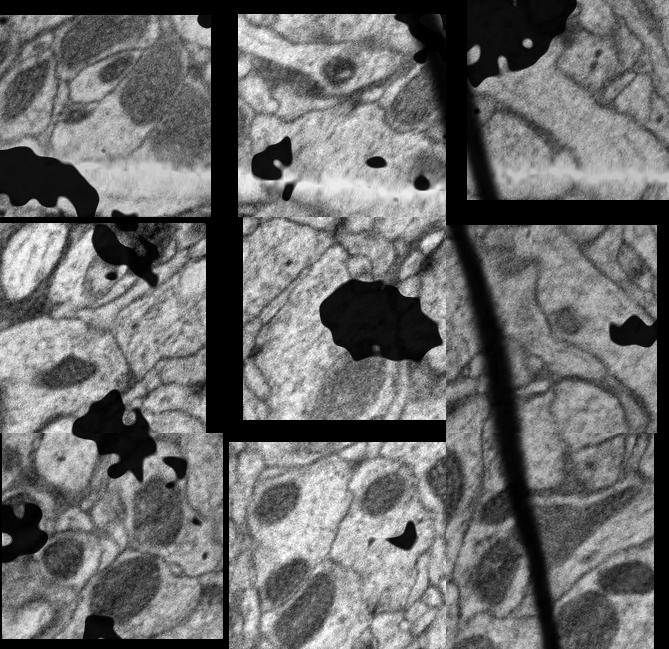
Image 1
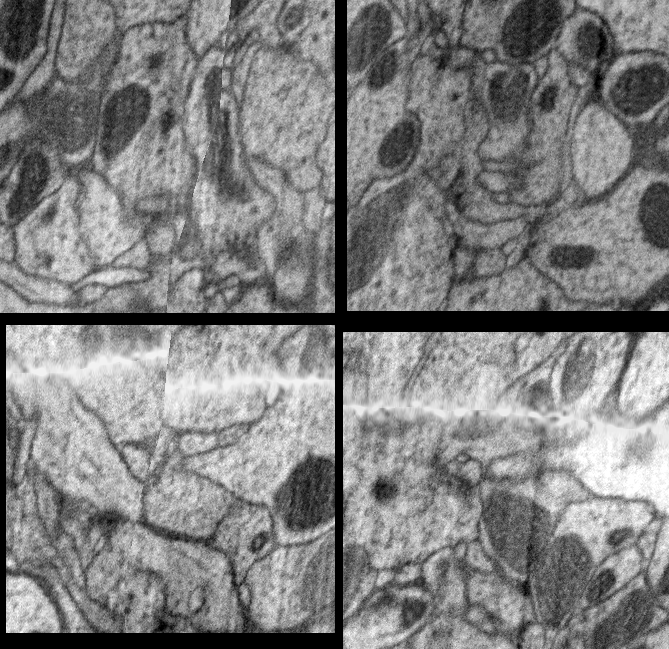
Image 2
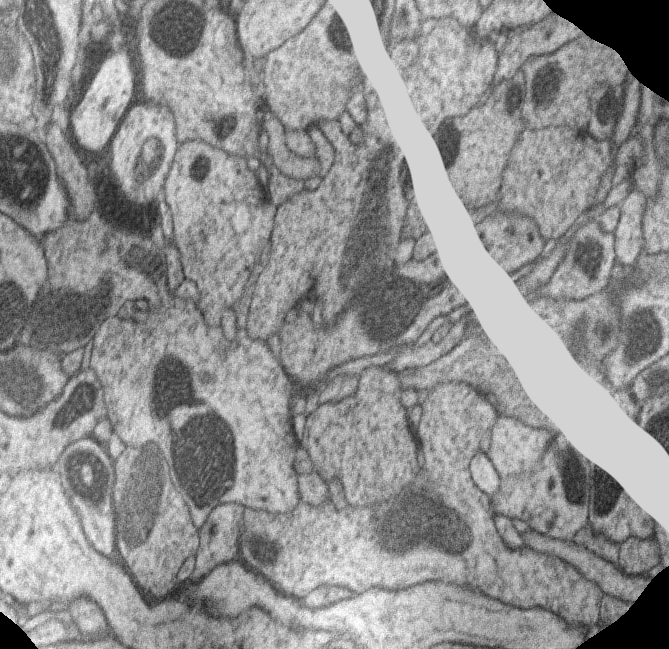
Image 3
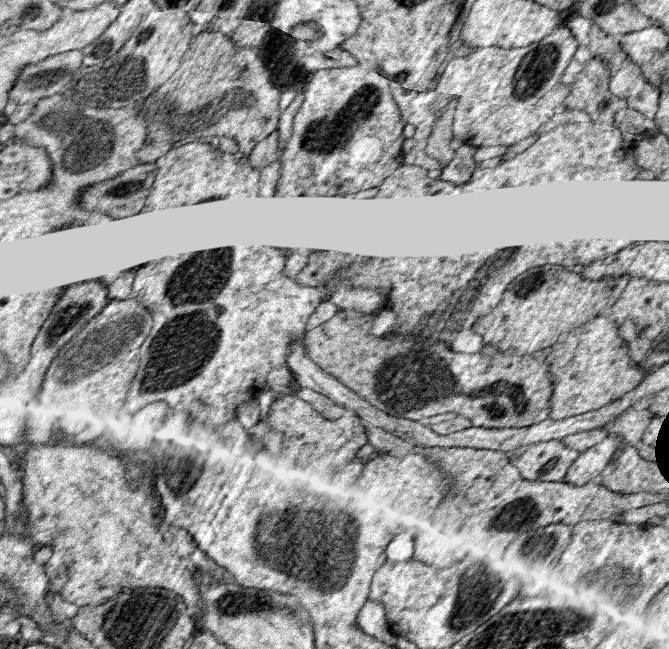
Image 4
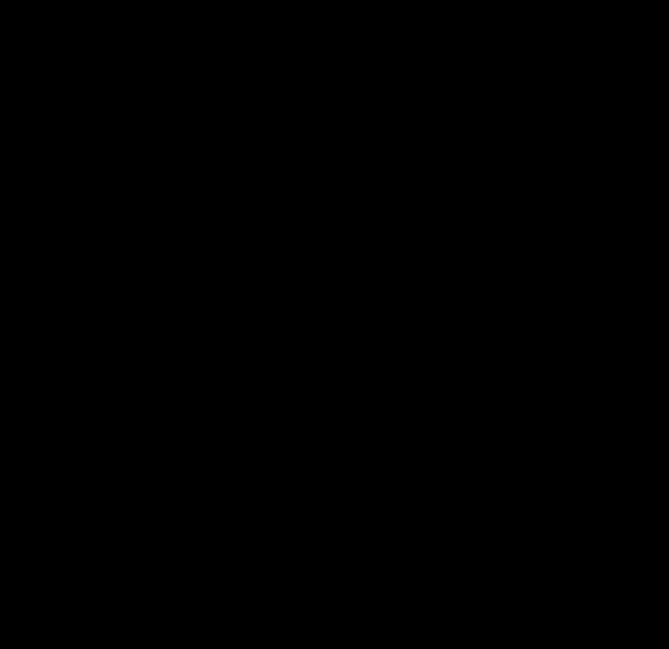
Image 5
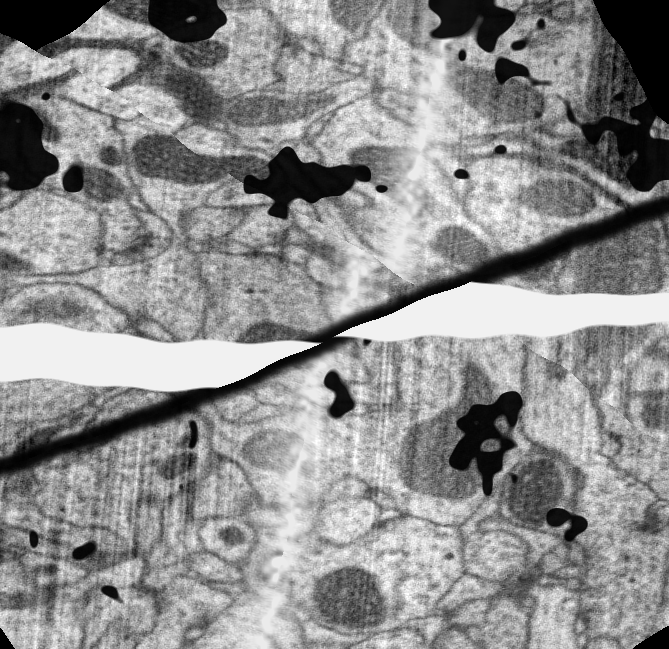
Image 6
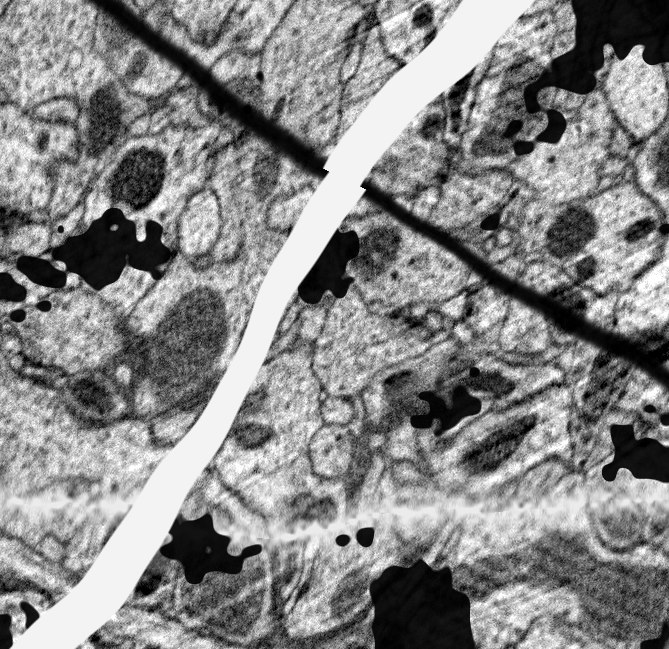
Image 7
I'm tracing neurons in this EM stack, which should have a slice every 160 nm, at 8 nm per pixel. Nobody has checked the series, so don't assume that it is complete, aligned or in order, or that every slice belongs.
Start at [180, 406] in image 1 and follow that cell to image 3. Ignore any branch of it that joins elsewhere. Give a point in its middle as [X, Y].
[286, 161]

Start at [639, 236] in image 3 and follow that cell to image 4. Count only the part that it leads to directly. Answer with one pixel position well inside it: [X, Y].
[591, 461]

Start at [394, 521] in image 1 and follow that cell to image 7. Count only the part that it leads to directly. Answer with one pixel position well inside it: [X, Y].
[230, 67]

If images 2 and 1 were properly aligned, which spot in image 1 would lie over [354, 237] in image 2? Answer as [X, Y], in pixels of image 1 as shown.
[345, 398]

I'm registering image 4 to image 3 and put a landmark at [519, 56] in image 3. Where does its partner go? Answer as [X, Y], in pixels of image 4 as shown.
[637, 267]

